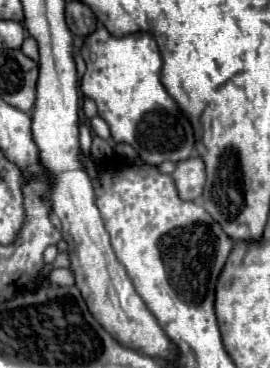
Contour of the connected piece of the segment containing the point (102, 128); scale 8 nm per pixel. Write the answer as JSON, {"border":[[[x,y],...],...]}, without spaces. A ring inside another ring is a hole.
{"border":[[[98,115],[92,117],[92,119],[90,119],[90,127],[92,127],[92,133],[94,133],[94,135],[98,135],[98,137],[110,141],[110,129],[108,129],[108,123],[106,123],[102,117],[98,117]]]}

